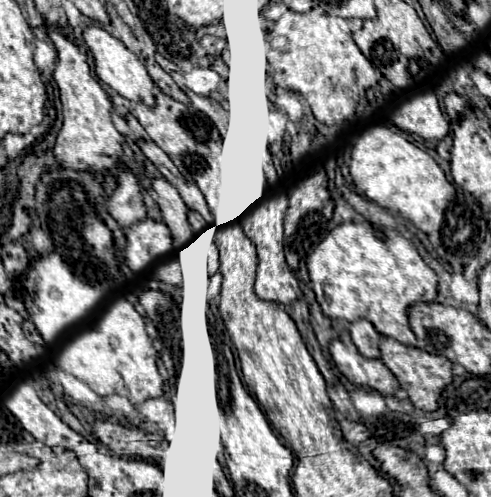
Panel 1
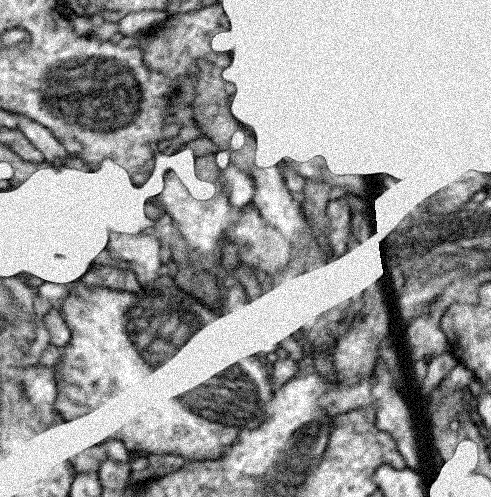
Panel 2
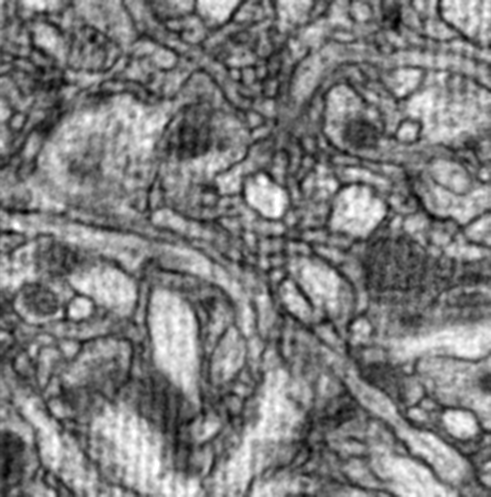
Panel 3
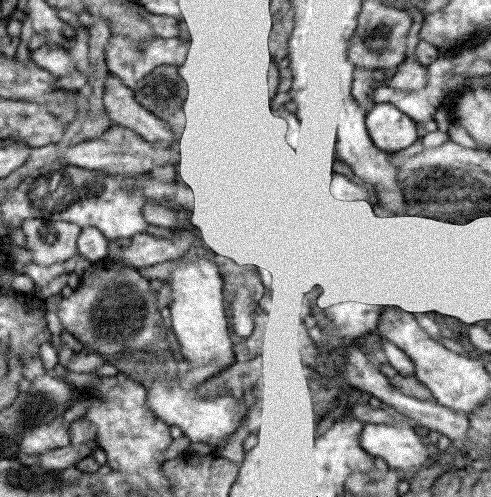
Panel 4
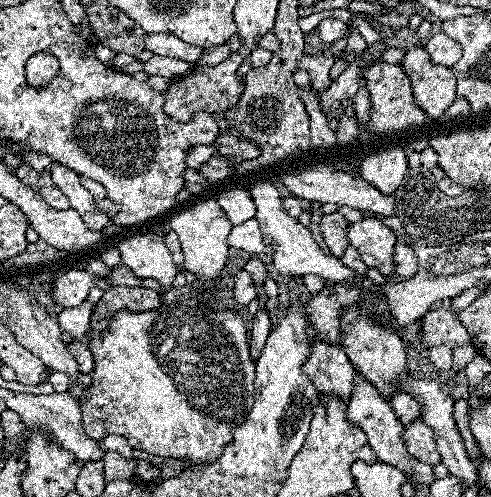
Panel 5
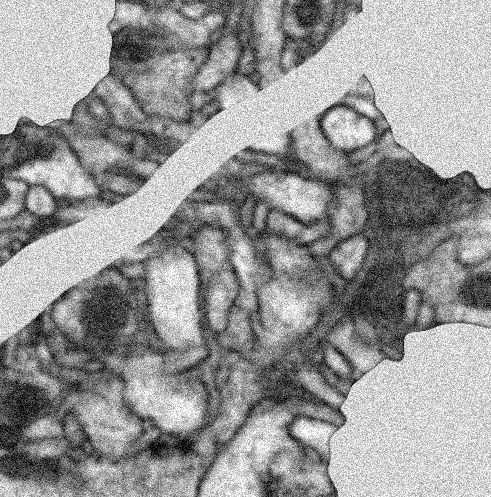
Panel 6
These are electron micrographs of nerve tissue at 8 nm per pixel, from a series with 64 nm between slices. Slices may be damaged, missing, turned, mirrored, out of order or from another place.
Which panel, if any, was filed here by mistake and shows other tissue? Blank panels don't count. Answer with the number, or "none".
1

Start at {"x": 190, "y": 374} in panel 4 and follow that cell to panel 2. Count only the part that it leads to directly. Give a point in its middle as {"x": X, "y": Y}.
{"x": 286, "y": 368}

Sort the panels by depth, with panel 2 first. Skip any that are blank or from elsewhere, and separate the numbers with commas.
2, 5, 3, 6, 4

